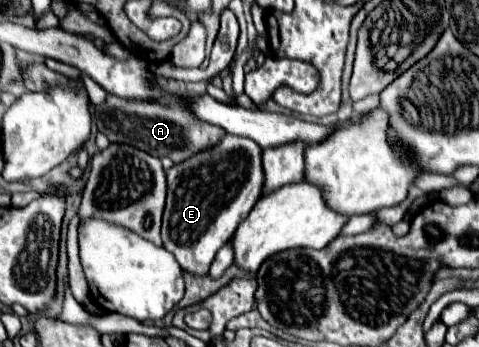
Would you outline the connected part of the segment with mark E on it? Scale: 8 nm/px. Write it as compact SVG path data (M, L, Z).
M226 135L220 145L166 171L168 199L162 221L162 241L184 271L206 275L216 251L228 243L236 225L252 211L252 205L260 199L264 177L260 173L260 157L262 149L256 141Z

